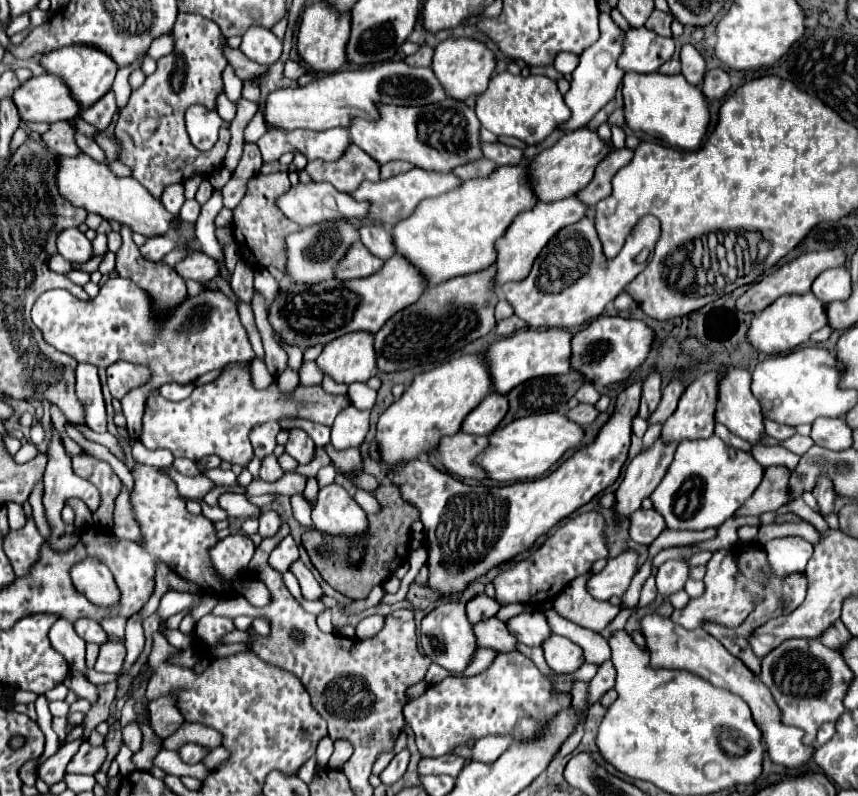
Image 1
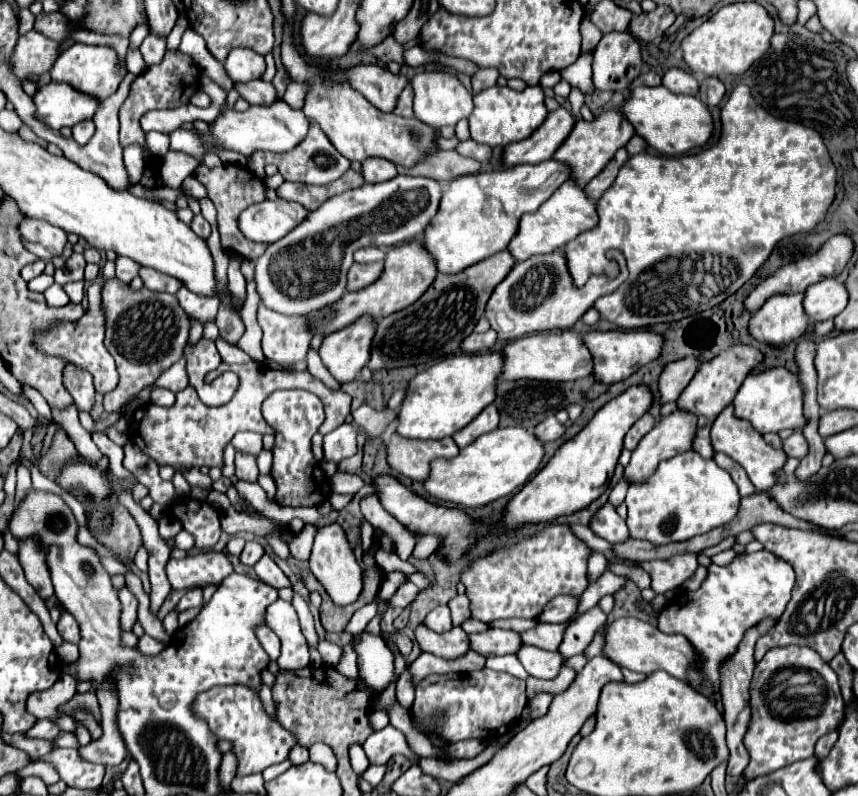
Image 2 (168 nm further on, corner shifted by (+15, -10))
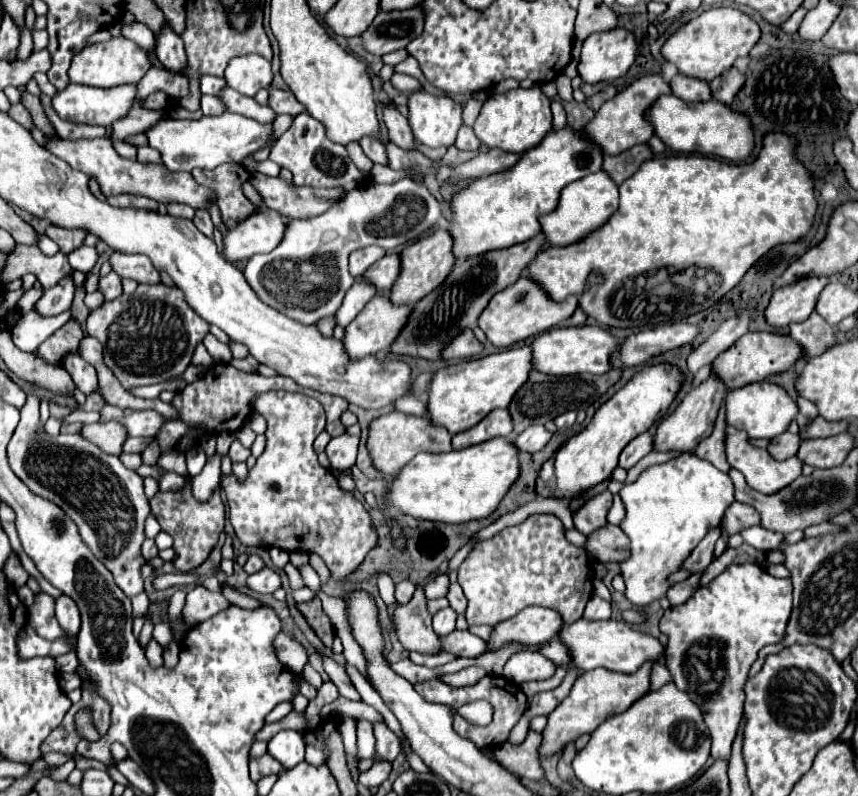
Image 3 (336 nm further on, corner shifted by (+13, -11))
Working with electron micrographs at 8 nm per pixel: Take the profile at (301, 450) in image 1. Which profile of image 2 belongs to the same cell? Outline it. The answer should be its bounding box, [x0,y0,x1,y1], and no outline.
[262,390,328,506]

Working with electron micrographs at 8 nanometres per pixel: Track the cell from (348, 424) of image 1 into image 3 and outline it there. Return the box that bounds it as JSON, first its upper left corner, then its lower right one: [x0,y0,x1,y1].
[326,433,358,469]

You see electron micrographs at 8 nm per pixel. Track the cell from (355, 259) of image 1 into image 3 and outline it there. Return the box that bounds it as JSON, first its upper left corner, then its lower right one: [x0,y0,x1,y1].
[358,253,400,293]

